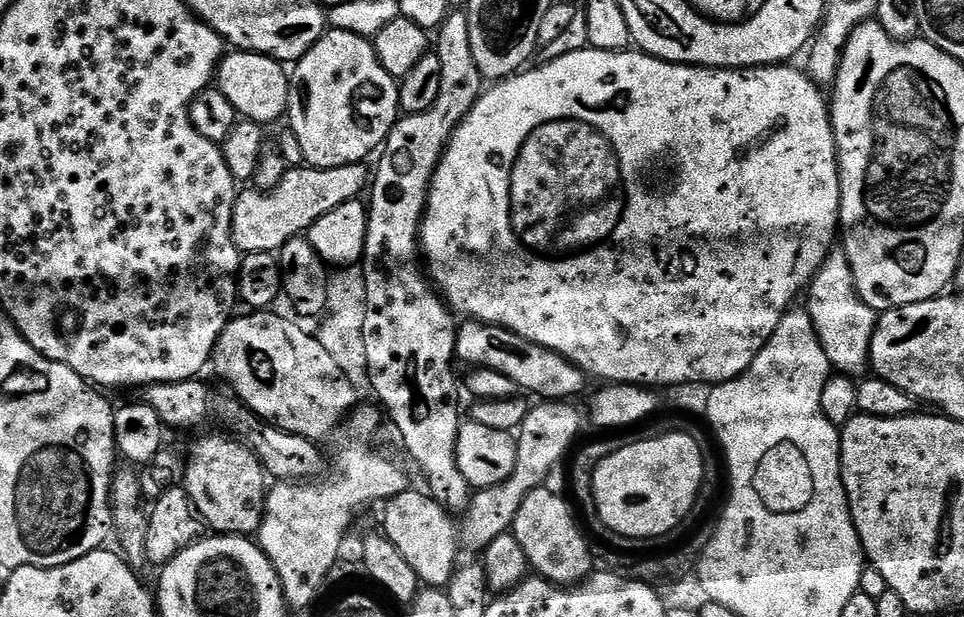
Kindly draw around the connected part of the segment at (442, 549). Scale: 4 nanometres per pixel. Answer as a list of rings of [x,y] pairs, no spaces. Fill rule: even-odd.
[[[403,492],[383,505],[382,532],[390,542],[394,542],[394,546],[398,546],[398,554],[414,566],[414,574],[418,574],[421,585],[443,589],[450,582],[461,555],[460,532],[452,521],[455,520],[453,513],[447,512],[431,495],[421,492]]]

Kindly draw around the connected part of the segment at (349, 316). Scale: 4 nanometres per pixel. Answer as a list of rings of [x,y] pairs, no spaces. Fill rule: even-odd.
[[[348,265],[347,268],[335,269],[329,275],[327,306],[321,322],[322,326],[316,332],[317,340],[322,342],[322,346],[329,351],[330,358],[341,367],[347,380],[358,392],[369,391],[371,389],[369,362],[363,338],[363,327],[366,322],[366,284],[363,265]]]

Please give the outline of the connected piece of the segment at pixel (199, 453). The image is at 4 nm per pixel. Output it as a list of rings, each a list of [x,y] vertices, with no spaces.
[[[220,434],[224,436],[204,436],[201,440],[196,440],[192,444],[192,453],[188,456],[188,465],[182,468],[182,487],[186,490],[186,494],[190,498],[190,502],[196,507],[196,513],[200,515],[200,519],[213,533],[223,534],[225,536],[246,536],[251,537],[253,534],[259,533],[260,523],[264,521],[264,501],[266,499],[266,473],[263,464],[257,458],[255,452],[248,447],[247,444],[239,439],[233,438],[228,434]]]

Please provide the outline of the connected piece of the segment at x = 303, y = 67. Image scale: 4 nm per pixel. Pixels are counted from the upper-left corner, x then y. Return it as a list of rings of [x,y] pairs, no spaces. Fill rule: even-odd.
[[[328,30],[302,59],[295,61],[293,68],[296,69],[291,69],[288,82],[286,121],[302,146],[304,164],[314,168],[333,168],[367,161],[367,156],[383,145],[402,115],[397,77],[391,76],[382,62],[378,62],[375,43],[366,36]]]

